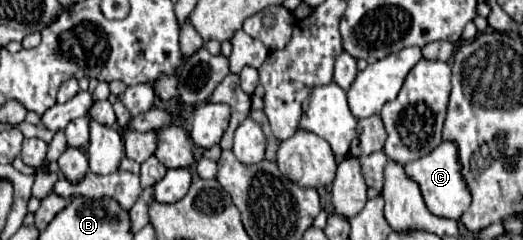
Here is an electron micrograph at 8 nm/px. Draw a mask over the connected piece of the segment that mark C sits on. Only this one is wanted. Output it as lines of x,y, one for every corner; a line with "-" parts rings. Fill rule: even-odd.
442,141
436,149
432,149
424,157
406,163
404,169
406,169
408,177
418,181
422,197
426,201
426,207
434,215
446,217
446,219
460,219
462,213
470,207
472,195
468,191
464,175
462,175
462,165
460,165
460,159
458,159
458,147
456,147
454,141

